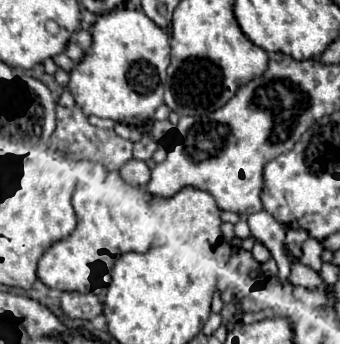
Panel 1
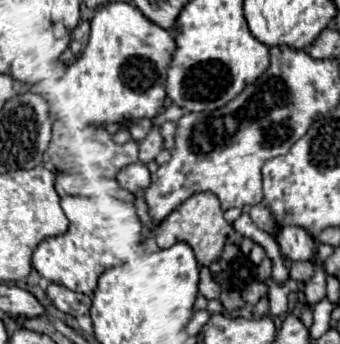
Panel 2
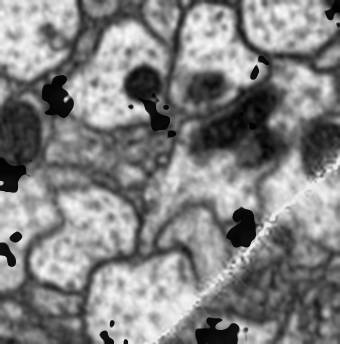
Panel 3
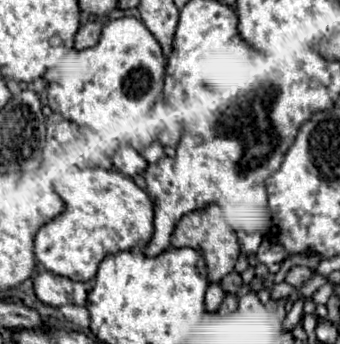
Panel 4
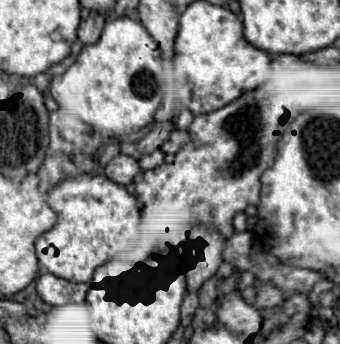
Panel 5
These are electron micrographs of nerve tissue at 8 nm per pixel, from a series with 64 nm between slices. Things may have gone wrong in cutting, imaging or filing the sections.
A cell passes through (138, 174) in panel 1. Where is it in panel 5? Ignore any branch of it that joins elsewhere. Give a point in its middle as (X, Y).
(122, 170)

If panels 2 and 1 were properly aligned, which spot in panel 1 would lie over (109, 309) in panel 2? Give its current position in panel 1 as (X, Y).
(119, 303)

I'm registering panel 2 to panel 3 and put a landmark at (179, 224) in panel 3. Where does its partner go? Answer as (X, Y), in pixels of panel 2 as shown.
(181, 221)

